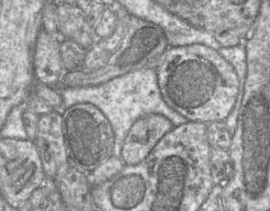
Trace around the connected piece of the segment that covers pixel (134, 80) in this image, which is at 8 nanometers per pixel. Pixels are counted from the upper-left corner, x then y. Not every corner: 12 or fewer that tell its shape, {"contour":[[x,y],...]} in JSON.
{"contour":[[143,67],[95,86],[61,88],[62,109],[91,103],[109,120],[120,157],[132,125],[150,114],[189,122]]}

